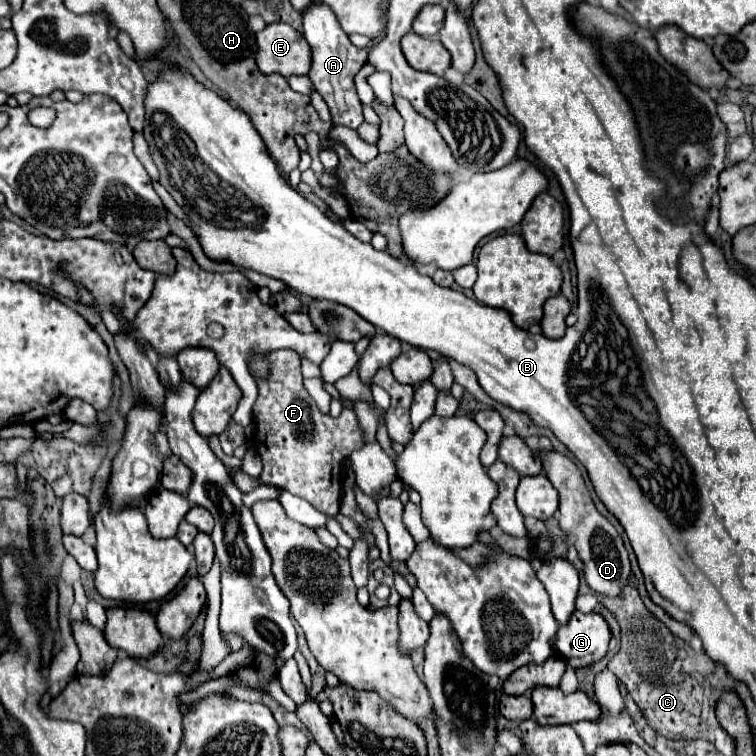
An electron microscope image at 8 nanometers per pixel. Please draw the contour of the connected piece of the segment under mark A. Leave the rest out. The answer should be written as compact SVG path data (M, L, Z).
M314 3L304 11L302 23L304 23L304 37L312 49L312 69L308 77L312 79L314 89L324 97L326 105L330 107L332 121L336 125L358 129L360 123L364 121L364 115L362 115L360 99L356 97L356 89L352 85L352 77L368 61L368 49L372 45L378 45L385 39L386 34L372 39L364 48L354 47L348 35L340 29L340 23L336 21L336 15L332 13L332 9L328 9L328 5L314 5Z

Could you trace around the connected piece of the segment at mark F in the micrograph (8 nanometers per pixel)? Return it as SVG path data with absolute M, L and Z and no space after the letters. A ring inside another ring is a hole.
M292 349L272 351L270 355L266 355L266 361L268 361L270 371L264 381L256 381L258 399L252 409L254 437L258 441L258 443L254 443L254 449L264 463L264 471L260 475L260 479L268 485L276 485L280 489L286 489L286 491L306 499L308 503L312 503L318 511L322 511L326 515L336 515L340 511L340 493L342 493L342 483L344 483L342 463L352 451L356 451L364 445L364 435L358 427L356 413L350 405L346 405L346 403L350 403L350 399L342 399L340 417L334 419L330 415L324 415L324 413L320 413L320 409L316 409L316 403L312 401L312 397L308 397L308 391L302 385L300 355L296 351L292 351Z

